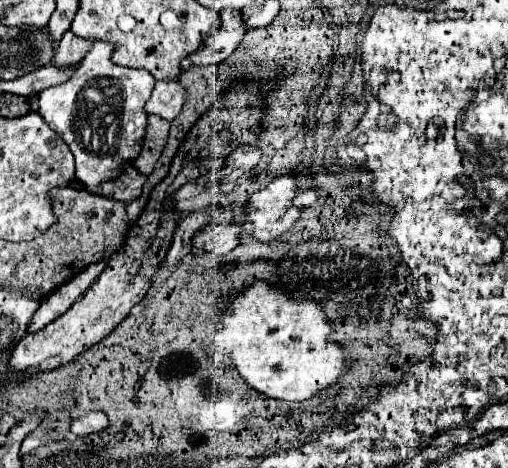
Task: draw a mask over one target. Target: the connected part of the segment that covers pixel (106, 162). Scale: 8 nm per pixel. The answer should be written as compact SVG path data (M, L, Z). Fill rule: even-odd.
M94 41L92 49L86 53L84 61L80 61L72 79L68 79L62 85L56 85L52 89L44 89L38 95L38 101L40 101L38 113L64 139L64 143L68 145L68 149L74 155L76 179L82 181L88 191L99 195L102 181L114 179L120 173L120 165L124 161L138 157L138 153L142 149L144 127L146 127L144 103L148 101L152 87L154 87L154 77L148 71L116 65L110 61L110 55L112 55L110 43Z

